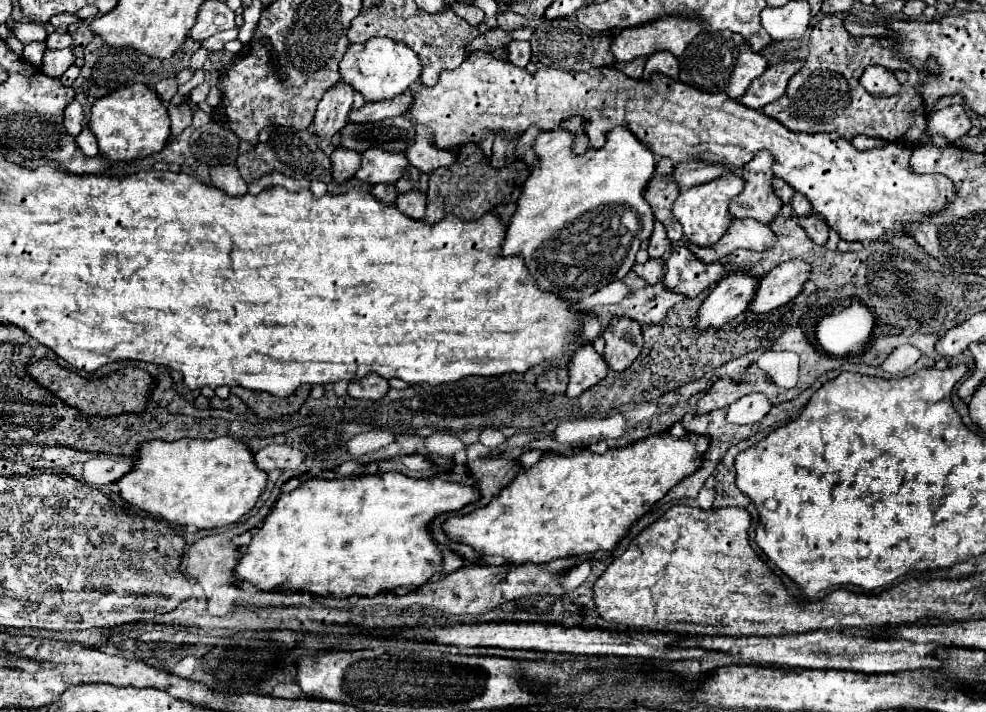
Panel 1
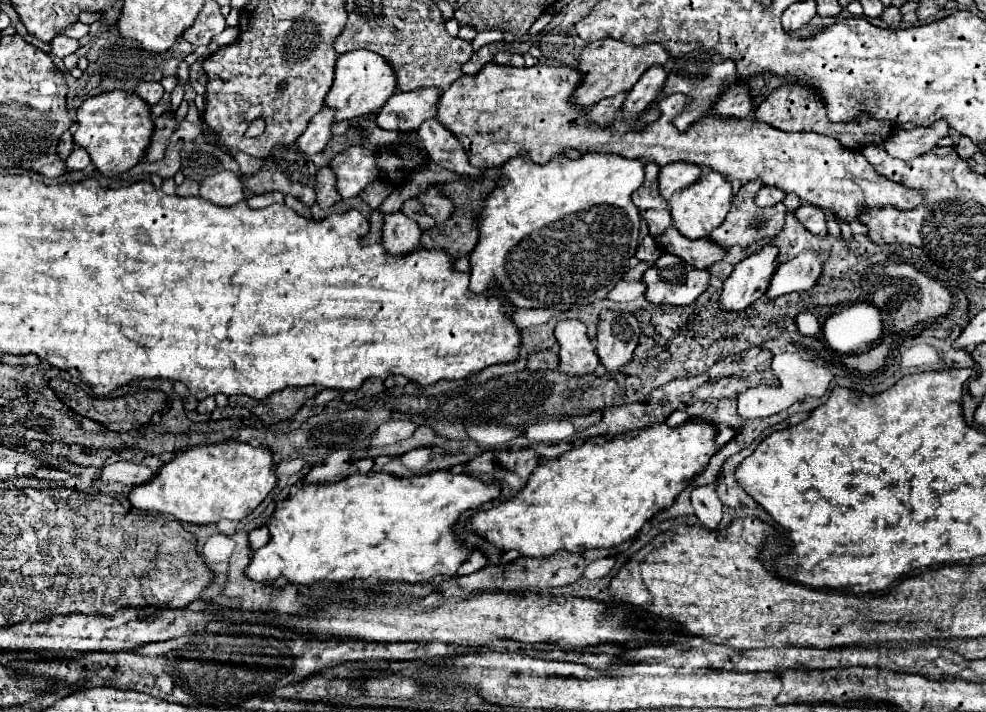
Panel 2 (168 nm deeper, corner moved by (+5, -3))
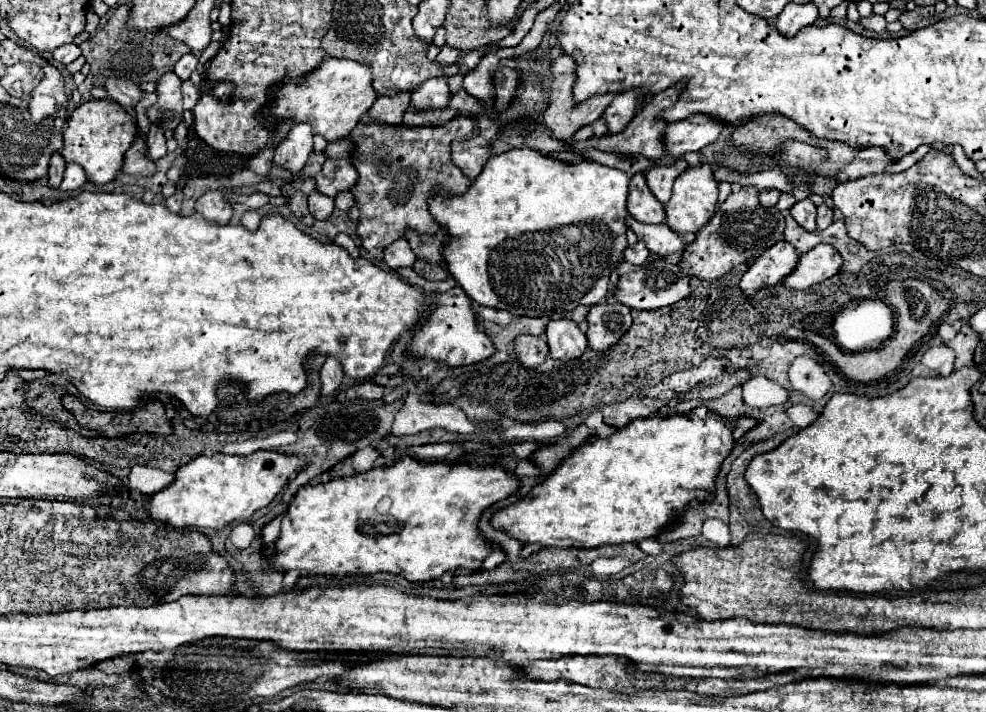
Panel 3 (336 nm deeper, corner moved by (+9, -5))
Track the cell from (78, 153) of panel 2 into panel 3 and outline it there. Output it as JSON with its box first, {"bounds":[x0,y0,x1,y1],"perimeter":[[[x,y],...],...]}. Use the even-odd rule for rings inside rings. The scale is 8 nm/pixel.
{"bounds":[60,163,86,191],"perimeter":[[[68,163],[68,165],[66,165],[66,171],[64,171],[64,181],[62,181],[60,189],[62,189],[62,191],[72,191],[72,189],[82,187],[84,181],[86,181],[84,169],[82,169],[78,163]]]}

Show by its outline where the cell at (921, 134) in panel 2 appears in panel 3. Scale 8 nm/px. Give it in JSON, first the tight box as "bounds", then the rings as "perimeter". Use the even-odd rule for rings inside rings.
{"bounds":[838,147,896,181],"perimeter":[[[866,147],[862,149],[856,159],[846,165],[840,173],[838,173],[838,181],[846,181],[846,179],[856,179],[856,177],[866,177],[870,173],[884,173],[886,167],[894,165],[896,161],[890,159],[890,153],[884,147]]]}

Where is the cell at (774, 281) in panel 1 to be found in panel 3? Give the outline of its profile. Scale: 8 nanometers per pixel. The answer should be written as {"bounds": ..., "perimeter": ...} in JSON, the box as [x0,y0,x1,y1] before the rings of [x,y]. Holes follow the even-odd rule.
{"bounds":[782,245,842,289],"perimeter":[[[818,245],[800,257],[794,271],[786,275],[782,283],[792,289],[810,289],[812,285],[822,283],[824,279],[836,275],[840,265],[842,265],[842,257],[834,247]]]}

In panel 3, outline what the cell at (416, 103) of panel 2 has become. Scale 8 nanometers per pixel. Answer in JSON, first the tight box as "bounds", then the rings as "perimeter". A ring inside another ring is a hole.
{"bounds":[410,79,450,111],"perimeter":[[[430,79],[430,83],[422,83],[422,87],[410,93],[410,107],[416,111],[444,109],[448,97],[450,97],[450,89],[446,79]]]}

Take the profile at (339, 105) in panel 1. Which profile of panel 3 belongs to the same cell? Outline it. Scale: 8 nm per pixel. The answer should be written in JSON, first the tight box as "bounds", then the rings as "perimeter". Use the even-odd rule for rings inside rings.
{"bounds":[274,123,314,173],"perimeter":[[[310,123],[294,125],[286,135],[286,139],[274,149],[274,163],[294,173],[300,171],[306,165],[308,155],[312,153],[314,147],[312,139],[314,139],[314,131]]]}

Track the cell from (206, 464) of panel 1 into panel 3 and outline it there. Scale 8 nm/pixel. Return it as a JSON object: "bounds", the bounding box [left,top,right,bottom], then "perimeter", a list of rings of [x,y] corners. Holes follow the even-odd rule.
{"bounds":[146,451,302,529],"perimeter":[[[256,451],[250,455],[200,455],[176,471],[172,485],[148,497],[146,511],[152,519],[166,521],[174,527],[194,525],[224,529],[232,521],[246,521],[254,511],[266,507],[302,465],[302,459],[280,455],[278,451]]]}

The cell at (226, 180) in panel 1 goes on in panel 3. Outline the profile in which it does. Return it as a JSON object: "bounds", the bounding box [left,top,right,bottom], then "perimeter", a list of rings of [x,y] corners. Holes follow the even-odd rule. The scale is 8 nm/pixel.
{"bounds":[196,191,232,223],"perimeter":[[[206,191],[196,201],[196,211],[216,223],[228,223],[232,219],[232,203],[220,191]]]}

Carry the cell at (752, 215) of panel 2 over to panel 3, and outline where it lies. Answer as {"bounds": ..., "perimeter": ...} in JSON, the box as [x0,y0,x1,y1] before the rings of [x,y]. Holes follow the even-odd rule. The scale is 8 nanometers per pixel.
{"bounds":[678,185,784,281],"perimeter":[[[752,185],[730,193],[728,199],[720,205],[718,219],[714,215],[714,219],[710,219],[710,223],[698,231],[694,243],[684,251],[678,265],[682,271],[686,271],[686,275],[708,281],[718,279],[732,267],[754,261],[758,255],[762,255],[762,251],[778,243],[784,231],[784,215],[776,207],[762,207],[758,203],[758,189]],[[718,219],[720,223],[716,223]]]}

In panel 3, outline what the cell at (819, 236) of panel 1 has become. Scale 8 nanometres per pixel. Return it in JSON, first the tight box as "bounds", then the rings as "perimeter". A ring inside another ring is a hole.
{"bounds":[790,199,816,231],"perimeter":[[[810,199],[798,201],[792,209],[790,209],[792,219],[804,227],[806,231],[816,231],[816,205]]]}

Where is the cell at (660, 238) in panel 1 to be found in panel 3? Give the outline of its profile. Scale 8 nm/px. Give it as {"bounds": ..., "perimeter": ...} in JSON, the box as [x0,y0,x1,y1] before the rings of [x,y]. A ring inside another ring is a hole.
{"bounds":[624,241,650,265],"perimeter":[[[638,241],[634,247],[628,247],[624,251],[624,259],[628,263],[634,263],[634,265],[642,265],[648,257],[650,257],[650,251],[648,251],[648,247],[642,241]]]}

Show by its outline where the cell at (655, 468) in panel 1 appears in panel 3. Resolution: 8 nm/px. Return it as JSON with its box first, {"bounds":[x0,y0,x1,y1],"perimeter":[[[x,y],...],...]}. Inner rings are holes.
{"bounds":[490,413,732,549],"perimeter":[[[692,413],[638,419],[606,439],[594,439],[574,449],[542,483],[534,485],[528,497],[496,511],[490,523],[494,529],[504,529],[522,543],[542,543],[544,547],[566,549],[592,549],[608,543],[636,543],[646,537],[656,537],[668,523],[678,519],[692,499],[710,501],[720,465],[730,455],[732,447],[732,431],[722,423],[722,417],[714,413],[706,419]]]}

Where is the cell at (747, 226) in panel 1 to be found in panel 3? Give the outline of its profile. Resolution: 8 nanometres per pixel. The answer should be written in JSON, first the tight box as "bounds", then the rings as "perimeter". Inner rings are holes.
{"bounds":[628,217,688,257],"perimeter":[[[628,217],[628,225],[634,229],[638,239],[644,239],[646,247],[660,257],[668,257],[674,253],[682,255],[684,249],[688,247],[688,243],[684,239],[680,239],[666,223],[644,225],[644,223],[638,223],[632,217]]]}

